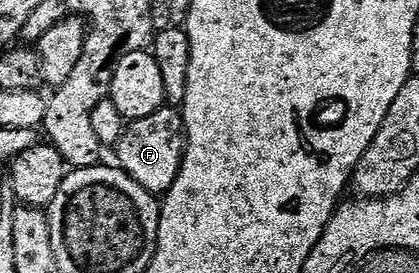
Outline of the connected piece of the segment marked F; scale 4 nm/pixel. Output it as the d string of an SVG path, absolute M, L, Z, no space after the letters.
M165 105L154 116L137 118L127 123L124 134L114 147L115 161L142 188L151 194L163 196L178 180L178 174L184 163L184 153L188 147L188 129L184 115L177 107Z

